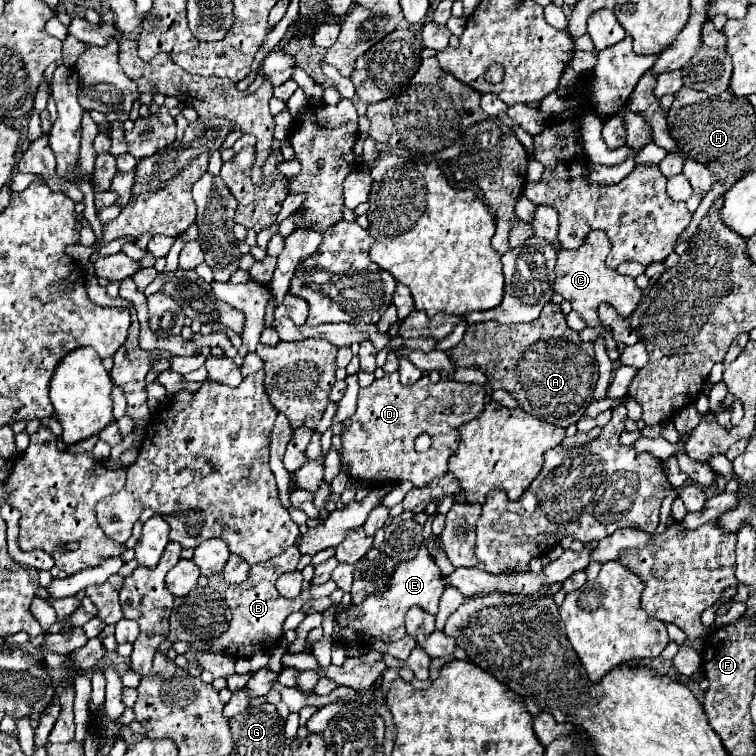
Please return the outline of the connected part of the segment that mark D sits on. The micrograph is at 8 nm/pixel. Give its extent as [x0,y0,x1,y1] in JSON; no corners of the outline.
[341,372,485,488]

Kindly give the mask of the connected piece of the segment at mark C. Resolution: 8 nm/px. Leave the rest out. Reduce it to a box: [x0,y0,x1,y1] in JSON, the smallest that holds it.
[553,230,641,328]

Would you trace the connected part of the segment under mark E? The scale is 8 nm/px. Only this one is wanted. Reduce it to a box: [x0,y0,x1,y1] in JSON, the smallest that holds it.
[333,542,445,644]

